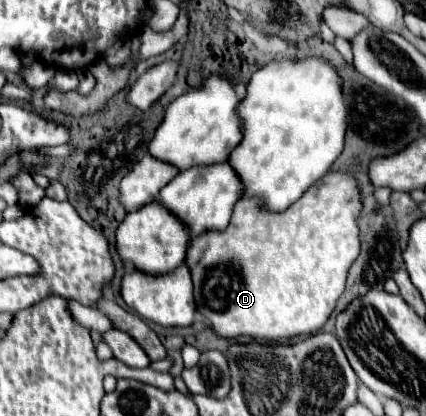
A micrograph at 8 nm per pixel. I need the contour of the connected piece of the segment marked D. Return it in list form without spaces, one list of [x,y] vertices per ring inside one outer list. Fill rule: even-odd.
[[[330,171],[326,173],[322,179],[318,179],[296,203],[292,203],[286,211],[282,213],[274,213],[262,207],[260,199],[252,199],[252,197],[244,197],[236,203],[230,225],[224,231],[208,231],[204,235],[198,235],[190,241],[188,245],[188,255],[186,255],[186,265],[192,273],[192,281],[194,281],[194,295],[196,295],[196,307],[200,311],[204,311],[204,317],[210,319],[212,329],[220,335],[220,337],[252,337],[252,339],[260,339],[260,341],[286,341],[290,337],[296,335],[310,335],[316,333],[318,329],[322,329],[322,325],[328,321],[330,313],[336,307],[338,297],[344,293],[346,287],[346,275],[348,269],[352,267],[352,263],[356,261],[356,255],[360,253],[360,229],[358,229],[358,217],[362,211],[362,197],[360,197],[360,185],[354,177],[346,175],[346,173],[338,173],[338,171]]]

